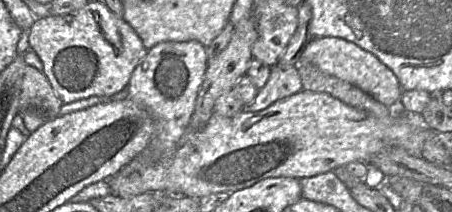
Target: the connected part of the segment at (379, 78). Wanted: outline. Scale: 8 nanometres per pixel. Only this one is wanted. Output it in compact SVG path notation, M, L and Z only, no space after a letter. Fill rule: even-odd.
M337 37L310 39L298 62L309 62L326 74L355 85L388 108L395 108L400 102L403 89L395 74L373 54L352 42Z

